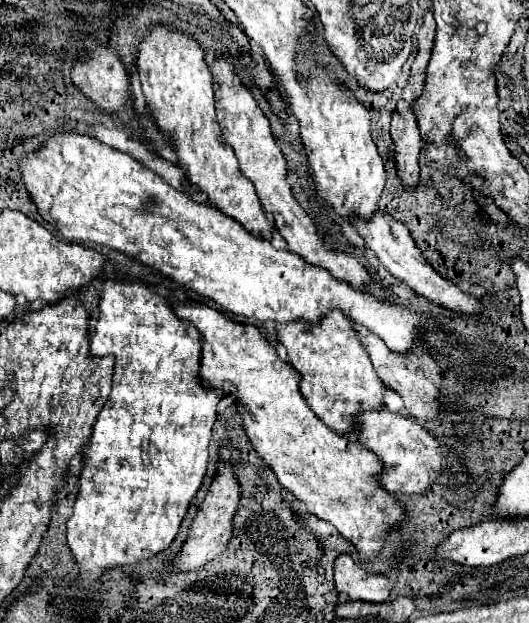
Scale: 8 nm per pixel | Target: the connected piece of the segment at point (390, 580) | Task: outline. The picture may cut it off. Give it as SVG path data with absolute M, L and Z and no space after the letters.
M340 554L334 562L334 586L338 594L346 594L348 600L386 602L390 590L396 584L398 568L392 566L390 574L366 574L350 556Z

